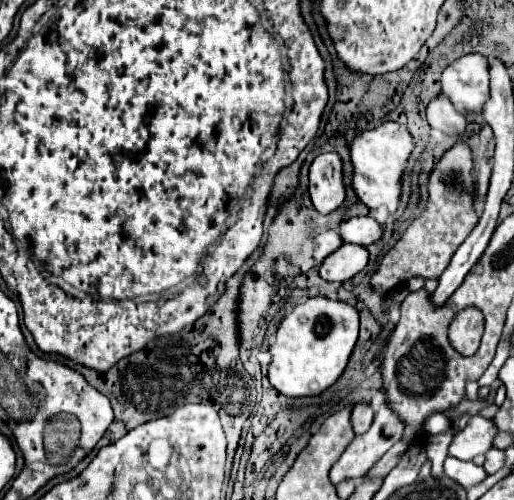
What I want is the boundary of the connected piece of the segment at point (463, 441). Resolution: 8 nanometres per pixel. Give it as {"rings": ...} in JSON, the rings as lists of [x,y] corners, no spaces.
{"rings":[[[474,415],[468,421],[466,429],[454,435],[448,455],[462,461],[472,461],[476,455],[486,455],[494,447],[496,435],[498,435],[498,427],[494,419],[484,419],[482,415]]]}

